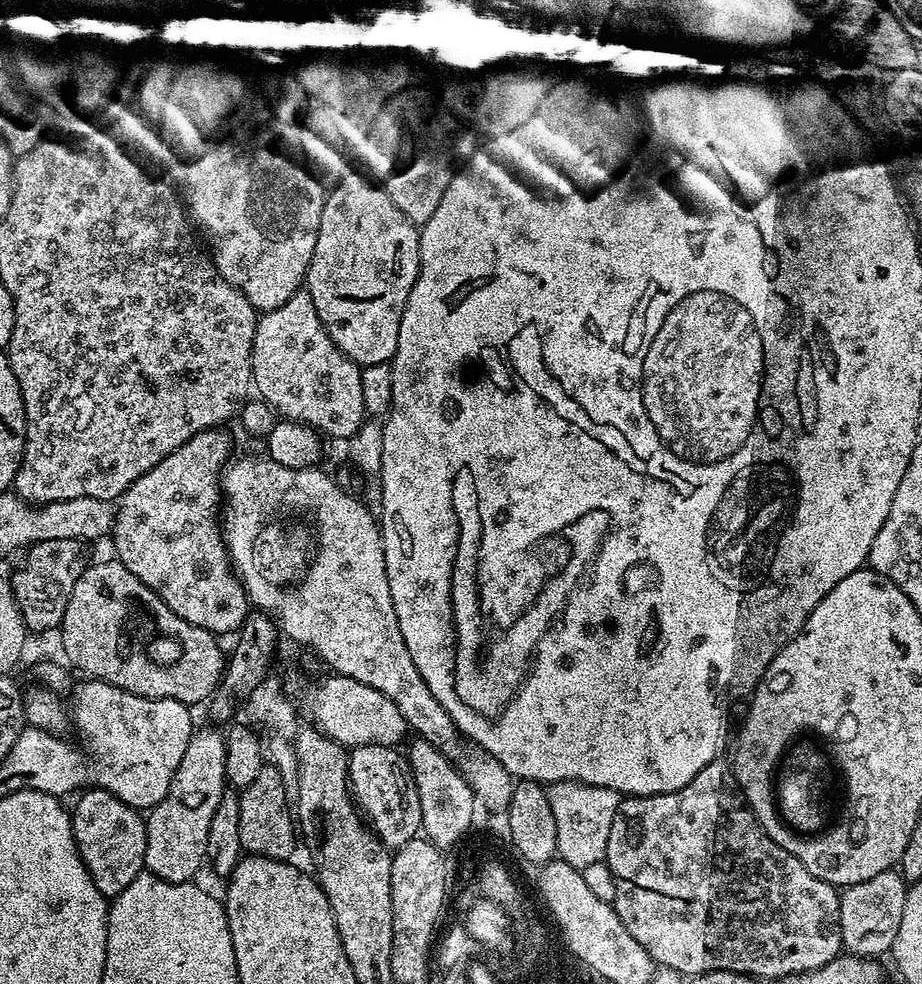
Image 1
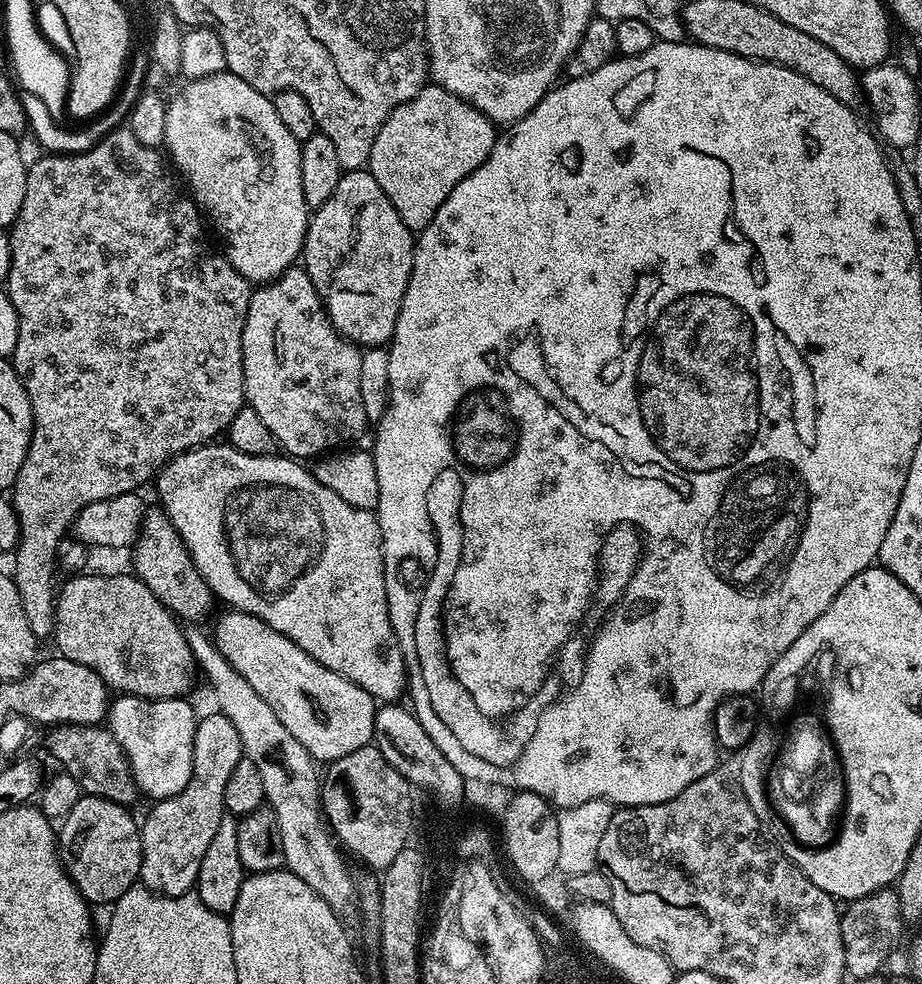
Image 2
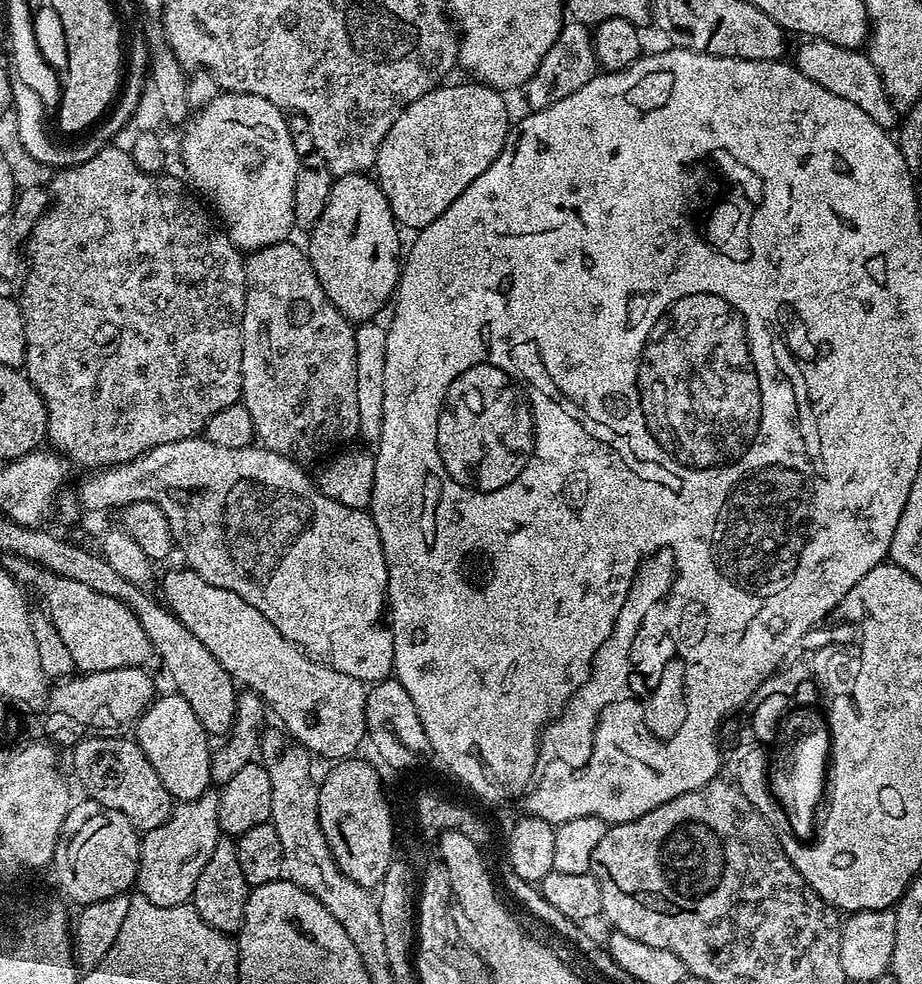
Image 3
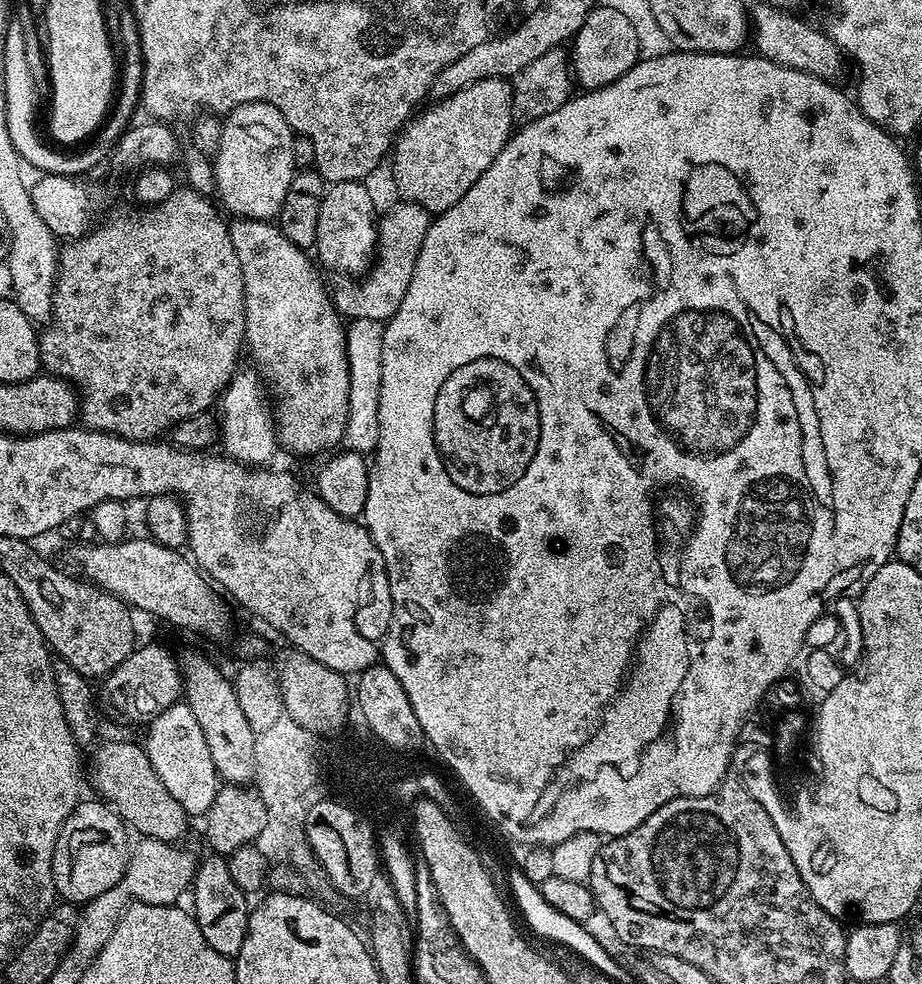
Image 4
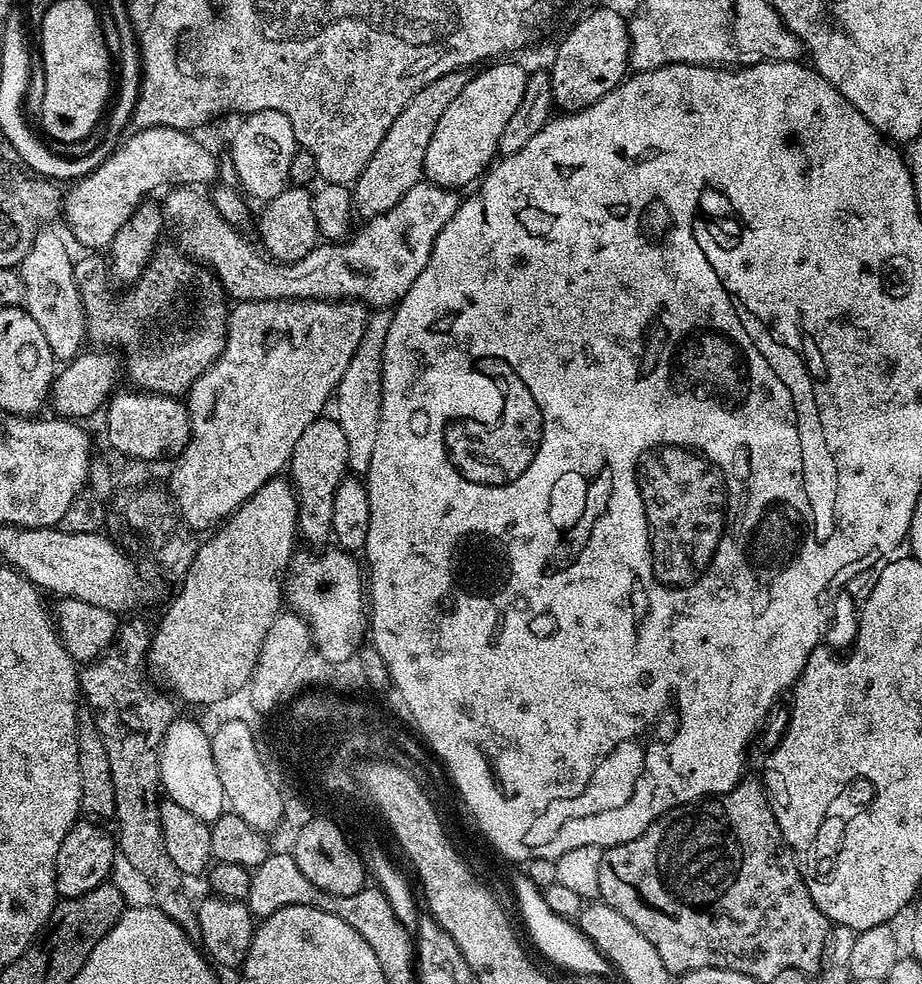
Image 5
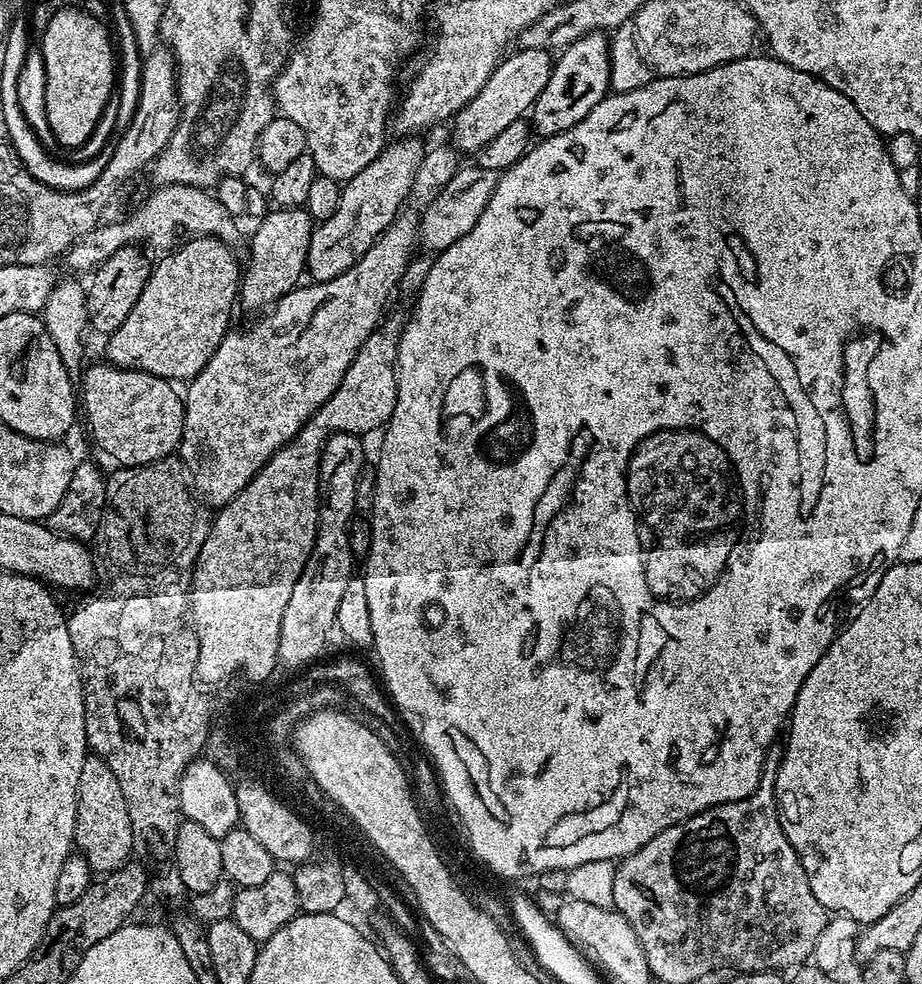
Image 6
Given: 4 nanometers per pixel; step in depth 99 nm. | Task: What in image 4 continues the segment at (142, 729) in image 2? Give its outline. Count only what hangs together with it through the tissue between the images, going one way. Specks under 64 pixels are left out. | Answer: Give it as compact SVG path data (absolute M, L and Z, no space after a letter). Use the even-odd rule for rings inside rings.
M181 702L151 717L149 724L152 725L148 728L146 751L158 778L162 778L166 790L178 798L189 817L203 817L210 810L222 781L216 773L214 758L210 758L210 746L206 746L206 738L202 738L202 726L198 726L198 718L194 718L194 710L190 710L188 703Z

